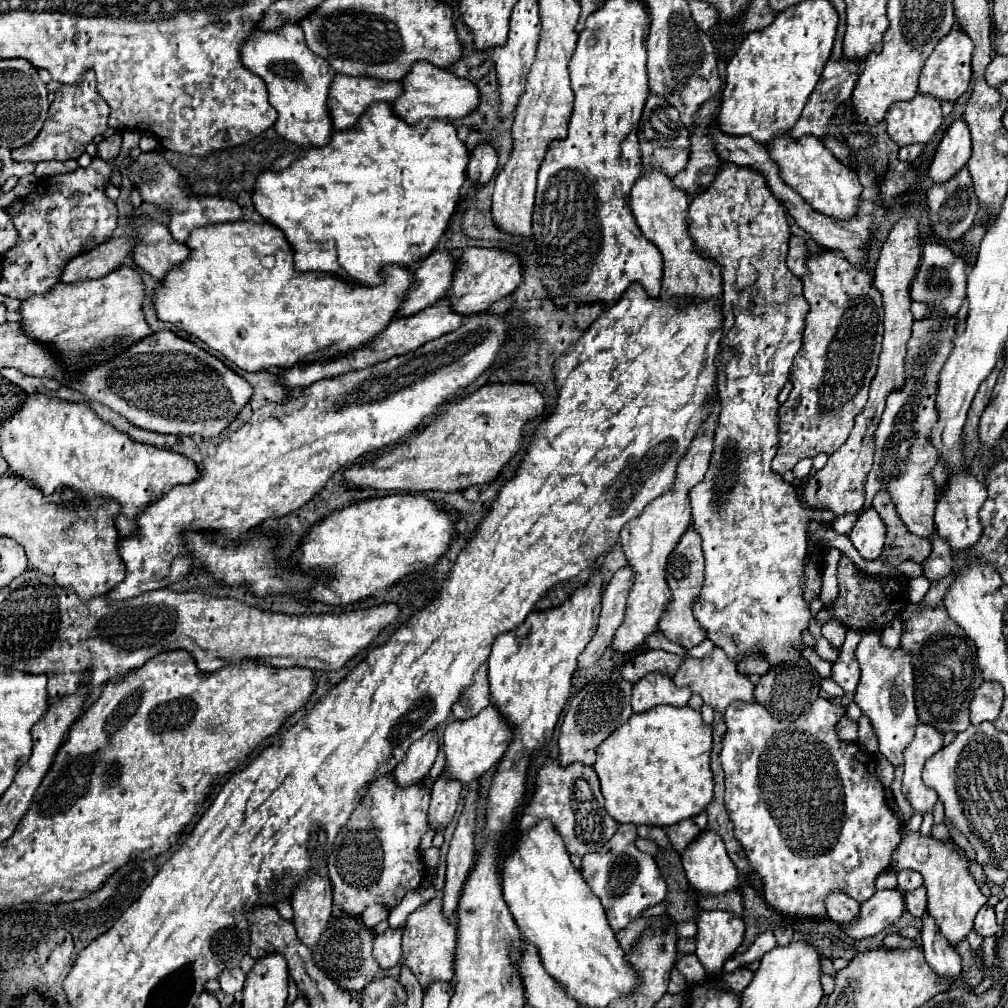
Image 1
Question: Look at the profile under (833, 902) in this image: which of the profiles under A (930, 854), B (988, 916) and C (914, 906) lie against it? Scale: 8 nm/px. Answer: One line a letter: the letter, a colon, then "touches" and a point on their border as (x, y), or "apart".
A: apart
B: apart
C: apart

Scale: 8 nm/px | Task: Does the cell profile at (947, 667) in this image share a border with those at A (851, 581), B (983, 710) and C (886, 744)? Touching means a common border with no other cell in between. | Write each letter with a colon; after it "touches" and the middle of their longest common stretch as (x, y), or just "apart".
A: touches (903, 609)
B: touches (971, 701)
C: touches (913, 682)

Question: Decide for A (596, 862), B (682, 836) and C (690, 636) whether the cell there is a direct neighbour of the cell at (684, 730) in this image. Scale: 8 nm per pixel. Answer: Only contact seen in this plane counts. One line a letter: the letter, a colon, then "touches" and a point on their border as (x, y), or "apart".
A: touches (628, 823)
B: touches (678, 822)
C: apart

